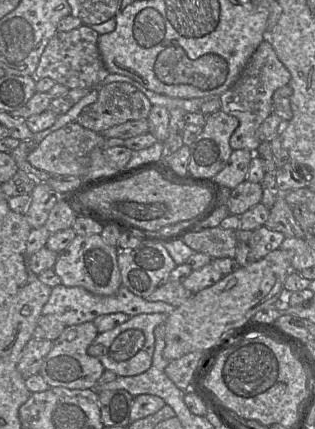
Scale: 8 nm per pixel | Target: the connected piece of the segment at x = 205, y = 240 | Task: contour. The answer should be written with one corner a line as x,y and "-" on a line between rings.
219,227
203,228
201,231
185,235
182,241
193,251
213,258
234,258
237,247
235,230

